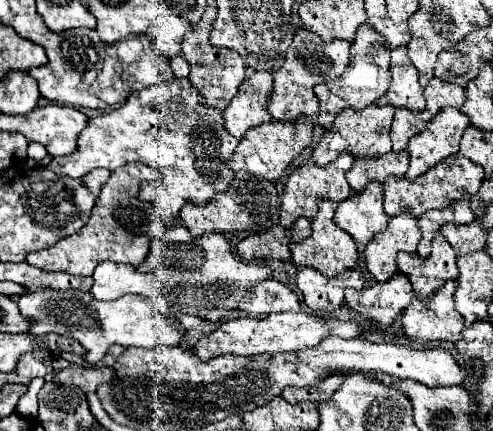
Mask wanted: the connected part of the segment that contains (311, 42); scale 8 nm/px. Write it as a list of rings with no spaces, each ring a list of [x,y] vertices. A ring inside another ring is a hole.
[[[299,27],[299,31],[293,37],[293,43],[289,45],[289,53],[283,67],[277,73],[273,73],[275,87],[269,103],[271,117],[279,121],[295,121],[299,115],[317,119],[319,101],[317,101],[317,95],[313,93],[313,87],[317,83],[325,83],[327,79],[335,79],[345,71],[349,61],[349,45],[351,45],[349,41],[341,41],[341,39],[325,43],[311,29]]]

